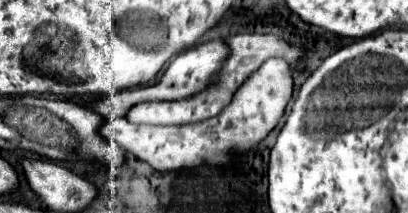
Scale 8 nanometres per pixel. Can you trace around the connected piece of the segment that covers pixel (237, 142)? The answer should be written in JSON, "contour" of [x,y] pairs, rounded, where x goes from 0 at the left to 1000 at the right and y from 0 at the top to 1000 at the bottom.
{"contour":[[[662,272],[593,385],[564,488],[525,554],[446,592],[363,592],[324,582],[309,554],[279,554],[250,582],[245,629],[265,657],[279,657],[333,742],[358,751],[382,798],[475,789],[500,761],[559,770],[559,714],[598,714],[613,685],[642,667],[667,620],[716,451],[716,404],[706,291],[691,272]]]}

